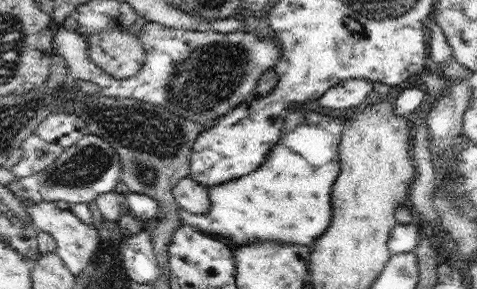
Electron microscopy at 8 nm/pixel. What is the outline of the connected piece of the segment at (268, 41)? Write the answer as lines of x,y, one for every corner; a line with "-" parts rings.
149,21
137,34
146,52
143,65
134,76
123,80
112,77
90,60
89,40
77,31
60,25
52,44
65,58
68,77
90,81
106,96
135,98
162,105
180,117
208,127
238,104
250,100
252,94
256,94
262,73
280,60
280,42
274,34
260,39
253,30
200,32

